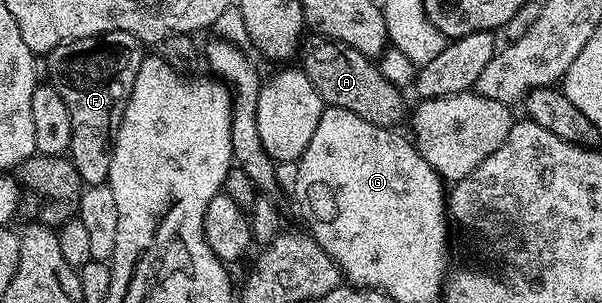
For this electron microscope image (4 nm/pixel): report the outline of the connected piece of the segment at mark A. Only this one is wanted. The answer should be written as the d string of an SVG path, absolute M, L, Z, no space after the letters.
M315 39L312 45L304 44L301 49L301 68L309 83L317 87L324 106L335 111L352 113L357 115L361 121L373 123L376 127L395 127L395 124L403 117L403 97L400 86L395 85L382 73L380 66L372 58L361 55L353 47L349 47L340 41L328 41L326 39Z

